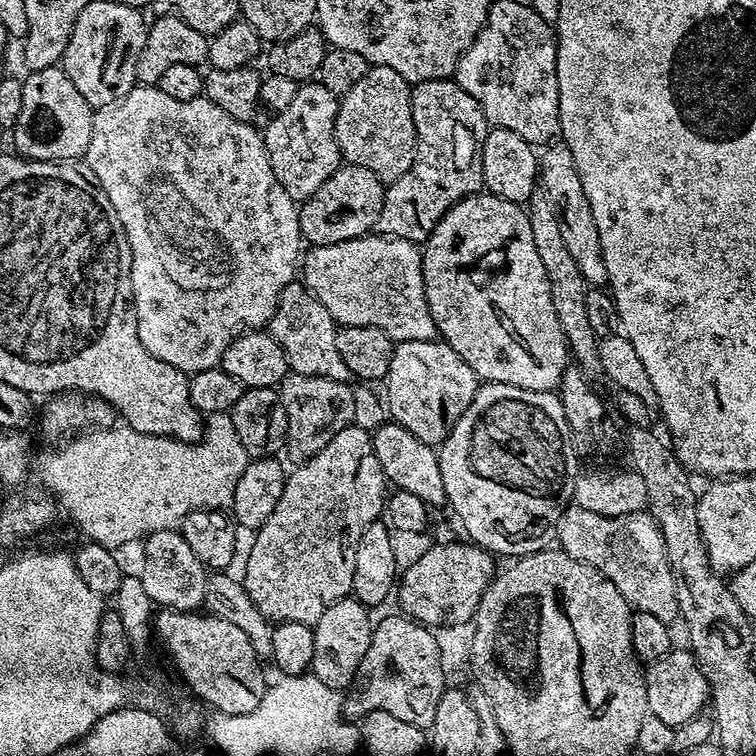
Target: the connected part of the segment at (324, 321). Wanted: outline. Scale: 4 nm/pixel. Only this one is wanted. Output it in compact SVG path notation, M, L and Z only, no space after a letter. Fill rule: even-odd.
M300 282L287 284L282 290L276 312L266 325L274 342L286 354L291 371L348 382L353 379L353 374L346 362L342 362L342 354L338 354L337 327L330 310L326 310L326 306L322 306L322 302L318 302L318 298L314 298Z

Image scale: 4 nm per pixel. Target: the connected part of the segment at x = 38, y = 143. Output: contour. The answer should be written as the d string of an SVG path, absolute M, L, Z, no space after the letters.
M63 67L28 72L23 77L22 110L10 130L15 155L26 160L76 162L87 153L94 109L78 94Z

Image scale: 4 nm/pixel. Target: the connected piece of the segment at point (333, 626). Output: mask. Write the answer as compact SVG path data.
M345 598L334 602L318 618L313 627L314 654L310 667L311 675L318 678L318 682L326 682L326 686L337 690L344 690L356 679L356 671L366 658L366 650L370 650L370 638L374 627L373 617L368 617L369 609L355 598Z

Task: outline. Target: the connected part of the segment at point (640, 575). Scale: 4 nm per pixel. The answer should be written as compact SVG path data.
M572 504L559 520L556 540L561 551L568 556L594 565L604 577L610 578L637 611L654 614L667 624L679 617L677 584L666 554L665 539L646 510L606 516Z

